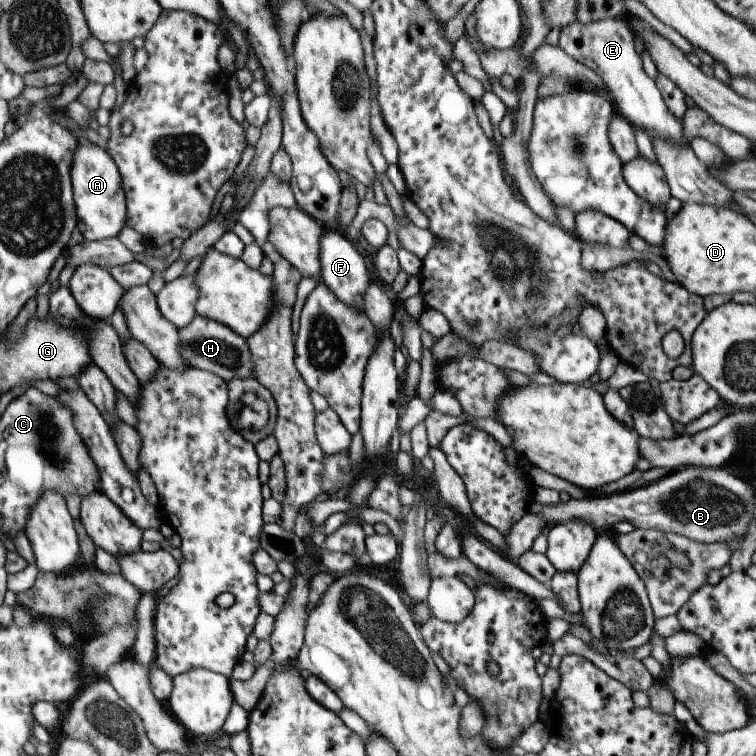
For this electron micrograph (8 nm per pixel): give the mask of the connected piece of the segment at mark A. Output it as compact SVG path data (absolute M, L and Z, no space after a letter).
M79 140L72 154L69 176L80 235L85 241L116 237L124 226L126 206L121 177L109 153L87 140Z

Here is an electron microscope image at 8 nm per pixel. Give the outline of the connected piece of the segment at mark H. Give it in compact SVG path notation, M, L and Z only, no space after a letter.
M195 315L185 326L177 329L178 353L187 367L212 372L225 382L232 378L252 376L252 364L244 338L228 326Z

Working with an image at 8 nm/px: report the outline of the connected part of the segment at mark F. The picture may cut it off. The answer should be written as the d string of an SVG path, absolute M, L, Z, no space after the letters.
M323 227L318 246L320 280L334 292L336 298L341 302L355 305L362 310L362 294L369 284L363 259L341 230Z

